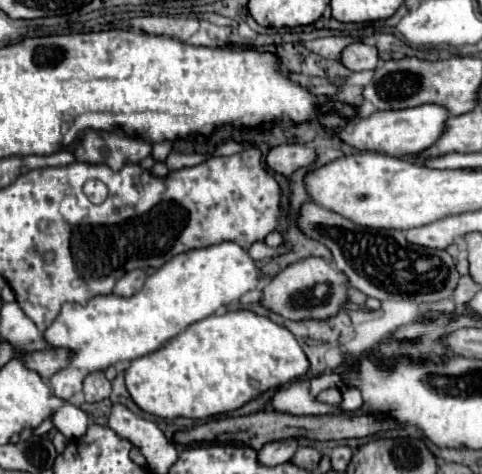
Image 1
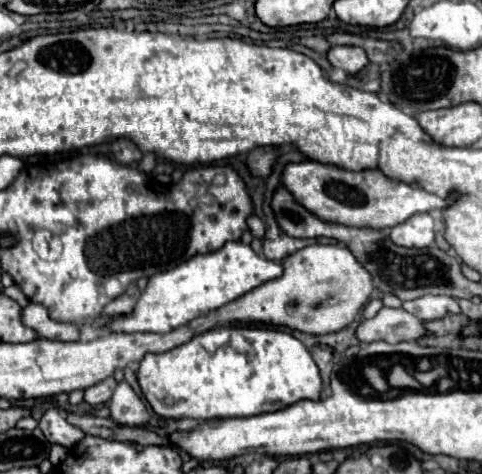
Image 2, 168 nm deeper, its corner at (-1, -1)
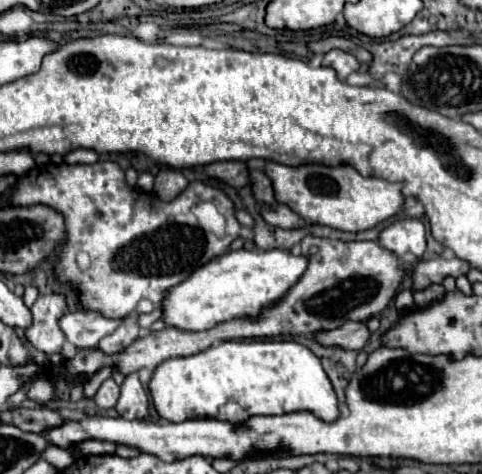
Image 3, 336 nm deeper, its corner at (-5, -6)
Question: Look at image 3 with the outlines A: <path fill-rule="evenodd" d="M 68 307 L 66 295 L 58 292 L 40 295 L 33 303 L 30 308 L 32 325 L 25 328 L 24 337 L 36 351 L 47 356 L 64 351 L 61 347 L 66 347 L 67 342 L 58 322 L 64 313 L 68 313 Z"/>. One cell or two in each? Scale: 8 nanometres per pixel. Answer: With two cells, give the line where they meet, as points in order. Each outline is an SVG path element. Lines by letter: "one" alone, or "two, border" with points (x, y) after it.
A: one

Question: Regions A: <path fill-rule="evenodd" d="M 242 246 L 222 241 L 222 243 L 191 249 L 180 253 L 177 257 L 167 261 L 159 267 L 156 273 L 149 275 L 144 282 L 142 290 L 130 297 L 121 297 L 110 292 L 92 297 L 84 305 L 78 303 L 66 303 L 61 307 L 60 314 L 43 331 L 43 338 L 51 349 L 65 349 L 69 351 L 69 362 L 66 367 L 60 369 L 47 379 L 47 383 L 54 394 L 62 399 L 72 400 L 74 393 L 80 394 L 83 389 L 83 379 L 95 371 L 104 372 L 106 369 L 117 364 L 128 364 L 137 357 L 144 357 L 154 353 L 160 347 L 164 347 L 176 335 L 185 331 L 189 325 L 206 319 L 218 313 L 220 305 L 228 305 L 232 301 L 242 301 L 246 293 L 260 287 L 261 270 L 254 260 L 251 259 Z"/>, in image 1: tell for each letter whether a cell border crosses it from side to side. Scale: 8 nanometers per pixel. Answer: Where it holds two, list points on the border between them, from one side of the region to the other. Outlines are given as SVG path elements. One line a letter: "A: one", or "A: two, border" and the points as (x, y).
A: one

